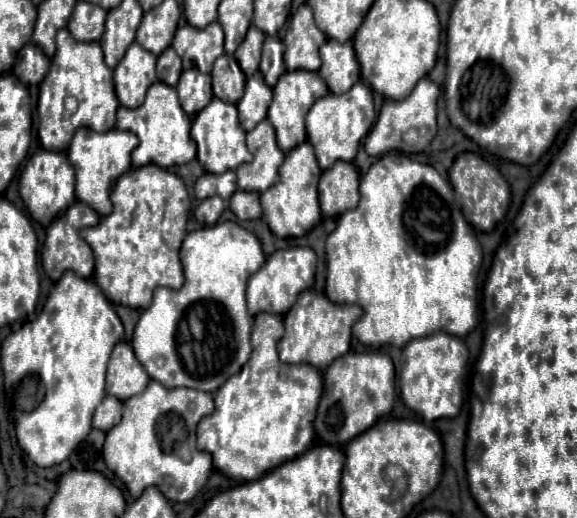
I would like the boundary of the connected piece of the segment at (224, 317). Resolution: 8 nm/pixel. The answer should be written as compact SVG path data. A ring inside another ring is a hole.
M223 221L211 227L191 231L181 245L179 259L183 265L185 285L181 289L155 289L151 307L141 313L135 325L131 345L135 357L145 367L147 375L165 385L167 389L189 387L213 393L215 389L219 389L219 385L227 381L227 377L235 375L247 363L247 357L251 353L249 337L253 317L247 313L245 285L247 277L263 265L265 253L253 233L233 221Z

